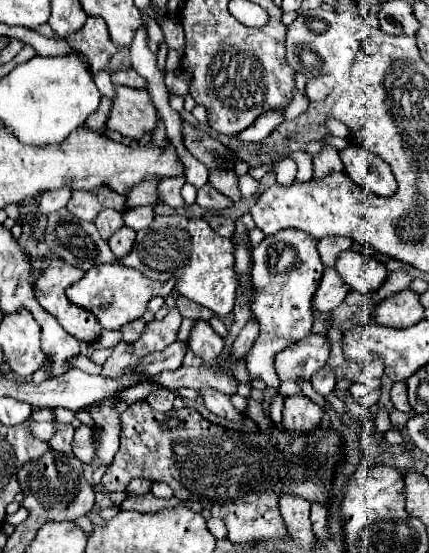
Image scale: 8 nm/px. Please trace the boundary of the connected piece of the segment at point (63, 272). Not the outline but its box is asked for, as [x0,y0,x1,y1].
[33,255,101,343]

